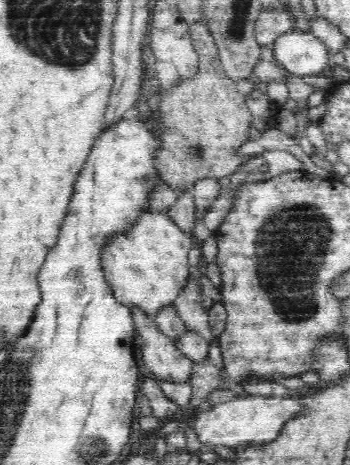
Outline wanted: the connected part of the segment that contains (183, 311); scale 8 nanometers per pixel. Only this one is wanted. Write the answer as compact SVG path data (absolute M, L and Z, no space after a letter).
M189 282L186 290L176 301L176 314L180 321L184 323L184 329L188 333L200 335L206 342L210 343L215 336L210 330L209 311L202 307L202 298L198 294L198 287L193 282Z

